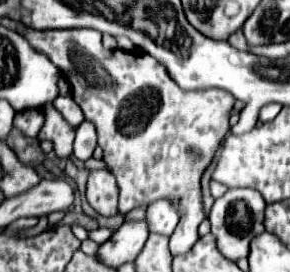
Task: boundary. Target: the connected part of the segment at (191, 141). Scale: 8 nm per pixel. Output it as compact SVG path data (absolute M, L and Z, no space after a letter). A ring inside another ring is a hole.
M18 23L18 33L26 35L28 43L36 51L48 55L48 59L60 69L60 73L72 85L72 99L82 109L86 121L94 123L98 131L98 145L104 151L106 167L116 177L120 187L120 213L128 213L136 207L150 205L156 199L168 199L176 207L176 211L180 211L180 221L169 239L170 252L173 256L188 253L190 247L198 241L198 225L206 219L202 207L200 179L204 169L212 163L224 135L230 131L228 117L236 99L220 89L204 89L192 93L184 91L168 75L166 67L152 59L148 53L138 55L132 51L104 49L100 41L100 31L96 29L36 31Z

